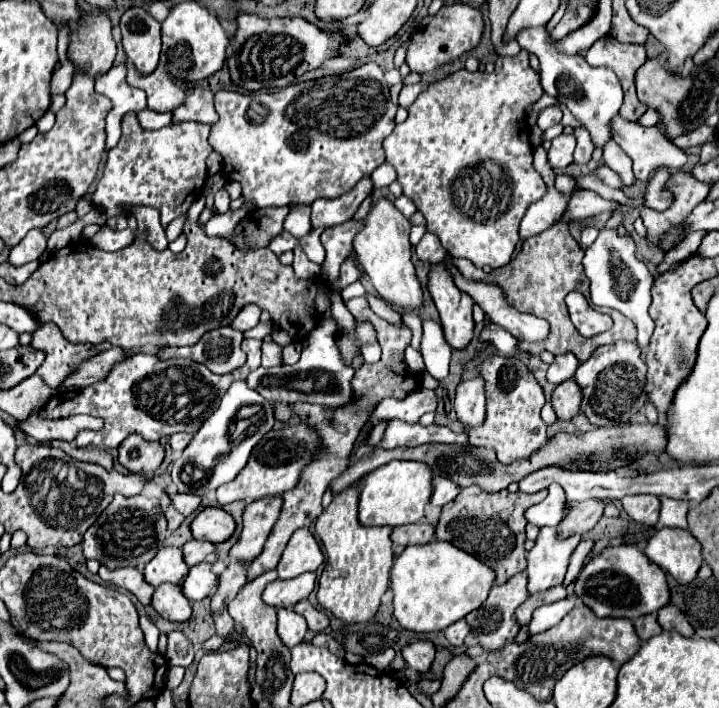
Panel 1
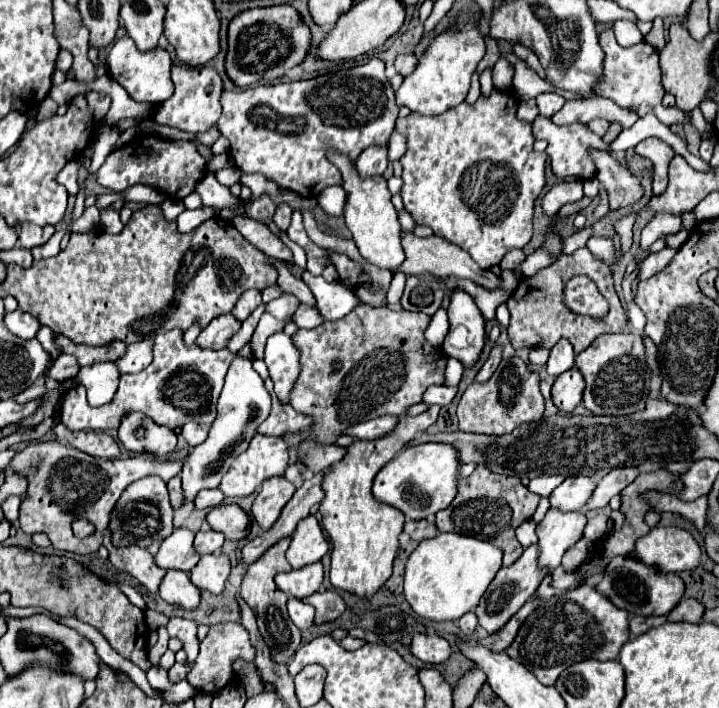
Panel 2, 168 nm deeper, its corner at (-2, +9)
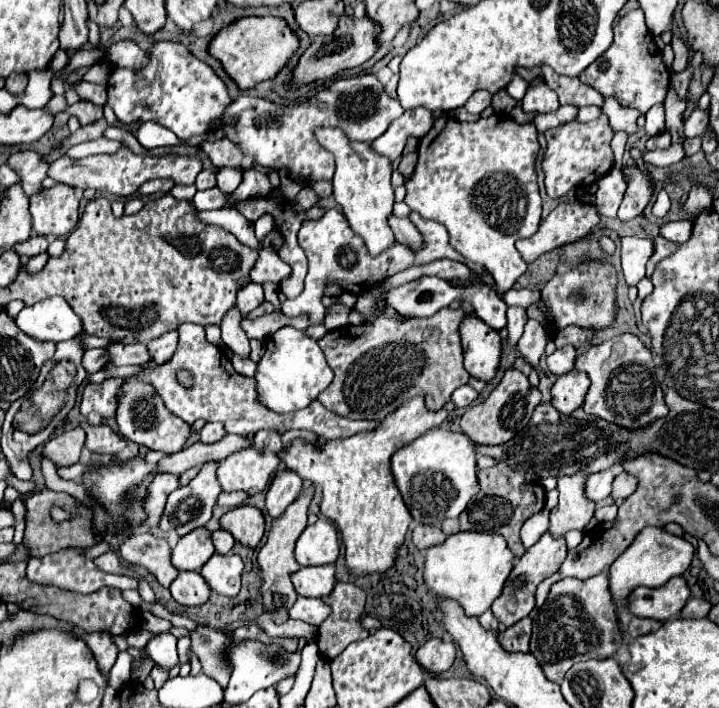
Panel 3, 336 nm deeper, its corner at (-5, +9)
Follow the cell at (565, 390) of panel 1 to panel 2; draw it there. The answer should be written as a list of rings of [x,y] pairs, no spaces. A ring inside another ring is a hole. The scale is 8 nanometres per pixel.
[[[570,368],[568,372],[560,374],[552,386],[552,402],[556,404],[556,408],[560,412],[572,412],[580,400],[582,400],[582,392],[584,392],[584,378],[582,372],[578,368]]]

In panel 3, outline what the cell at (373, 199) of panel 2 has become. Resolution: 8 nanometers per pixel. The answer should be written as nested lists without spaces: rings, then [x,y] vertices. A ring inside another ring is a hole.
[[[319,126],[315,130],[315,138],[335,156],[337,170],[333,176],[333,196],[341,206],[351,230],[365,240],[371,256],[381,254],[395,242],[393,230],[387,224],[387,218],[393,210],[393,186],[391,186],[393,162],[371,150],[371,144],[349,140],[341,128]]]

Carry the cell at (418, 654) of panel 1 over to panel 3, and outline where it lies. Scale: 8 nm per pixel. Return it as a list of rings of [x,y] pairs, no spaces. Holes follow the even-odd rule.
[[[427,640],[417,650],[417,662],[429,674],[439,674],[451,668],[455,660],[455,644],[445,640]]]

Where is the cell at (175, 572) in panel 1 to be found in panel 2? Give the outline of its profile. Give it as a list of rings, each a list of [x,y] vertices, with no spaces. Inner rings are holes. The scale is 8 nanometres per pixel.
[[[186,528],[174,530],[160,544],[160,548],[158,548],[156,556],[154,556],[156,566],[160,566],[164,570],[190,572],[200,560],[200,556],[194,552],[192,540],[194,540],[194,532],[190,532]]]

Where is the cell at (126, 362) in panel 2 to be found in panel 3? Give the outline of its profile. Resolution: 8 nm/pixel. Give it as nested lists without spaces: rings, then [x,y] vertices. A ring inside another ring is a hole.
[[[167,332],[167,334],[151,340],[149,342],[149,352],[153,356],[151,364],[167,362],[175,350],[177,350],[177,332]]]

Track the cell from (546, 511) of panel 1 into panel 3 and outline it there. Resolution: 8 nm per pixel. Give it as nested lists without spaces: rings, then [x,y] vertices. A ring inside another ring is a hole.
[[[611,466],[609,470],[601,470],[597,474],[591,474],[587,478],[587,496],[593,500],[593,502],[599,502],[599,500],[605,500],[609,494],[611,494],[611,486],[613,486],[613,478],[617,476],[619,468],[617,466]]]

